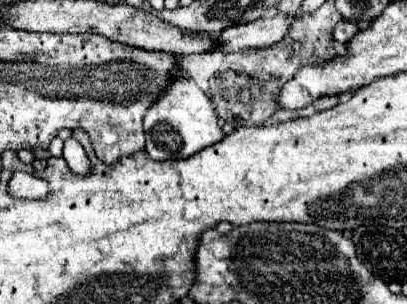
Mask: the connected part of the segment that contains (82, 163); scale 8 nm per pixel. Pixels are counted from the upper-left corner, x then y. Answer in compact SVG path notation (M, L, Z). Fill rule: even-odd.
M69 138L65 142L65 148L63 148L63 158L69 166L69 170L77 176L87 176L91 172L91 162L83 150L83 146L75 140L75 138Z

